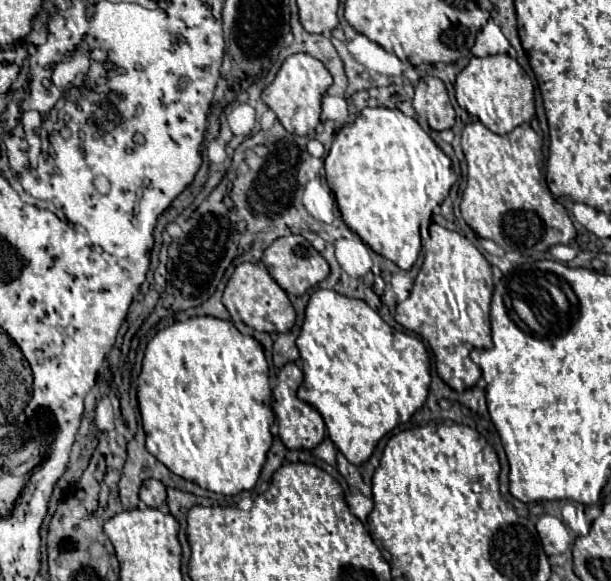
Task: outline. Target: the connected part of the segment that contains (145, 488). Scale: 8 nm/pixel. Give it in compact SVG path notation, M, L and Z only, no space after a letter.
M149 478L149 480L143 480L141 484L141 490L139 490L139 498L151 506L151 508L159 508L161 504L165 504L167 500L167 494L165 494L165 486L155 480L155 478Z

